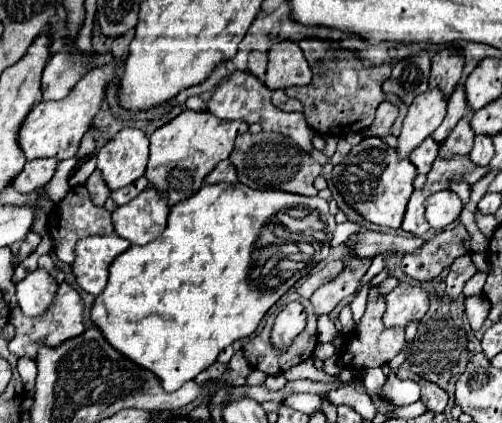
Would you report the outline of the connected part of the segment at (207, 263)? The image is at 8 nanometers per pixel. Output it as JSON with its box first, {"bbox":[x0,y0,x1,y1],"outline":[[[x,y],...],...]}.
{"bbox":[92,183,306,391],"outline":[[[218,183],[218,185],[204,185],[196,195],[192,195],[190,199],[186,201],[180,201],[178,205],[174,205],[170,209],[170,215],[168,215],[168,225],[164,229],[164,233],[146,243],[146,245],[132,245],[130,249],[126,249],[126,253],[118,255],[112,265],[110,265],[110,277],[108,277],[108,285],[106,289],[98,295],[98,299],[94,301],[92,305],[92,325],[100,327],[104,337],[110,341],[112,347],[116,347],[122,355],[126,355],[128,359],[132,359],[134,363],[138,363],[140,367],[144,369],[150,369],[152,373],[156,373],[162,381],[162,387],[166,391],[176,391],[180,389],[186,381],[194,379],[202,369],[210,367],[218,353],[232,345],[236,339],[244,339],[248,335],[252,335],[258,327],[258,323],[262,321],[262,317],[266,315],[266,311],[298,281],[300,275],[304,275],[306,271],[286,271],[286,269],[280,269],[276,267],[276,263],[266,263],[266,259],[260,259],[256,261],[256,243],[258,243],[258,233],[262,231],[262,225],[266,225],[266,221],[270,221],[270,217],[274,213],[278,213],[278,209],[288,209],[288,207],[300,207],[300,205],[306,205],[306,197],[304,195],[294,195],[294,193],[286,193],[286,191],[238,191],[236,185],[232,183]]]}

